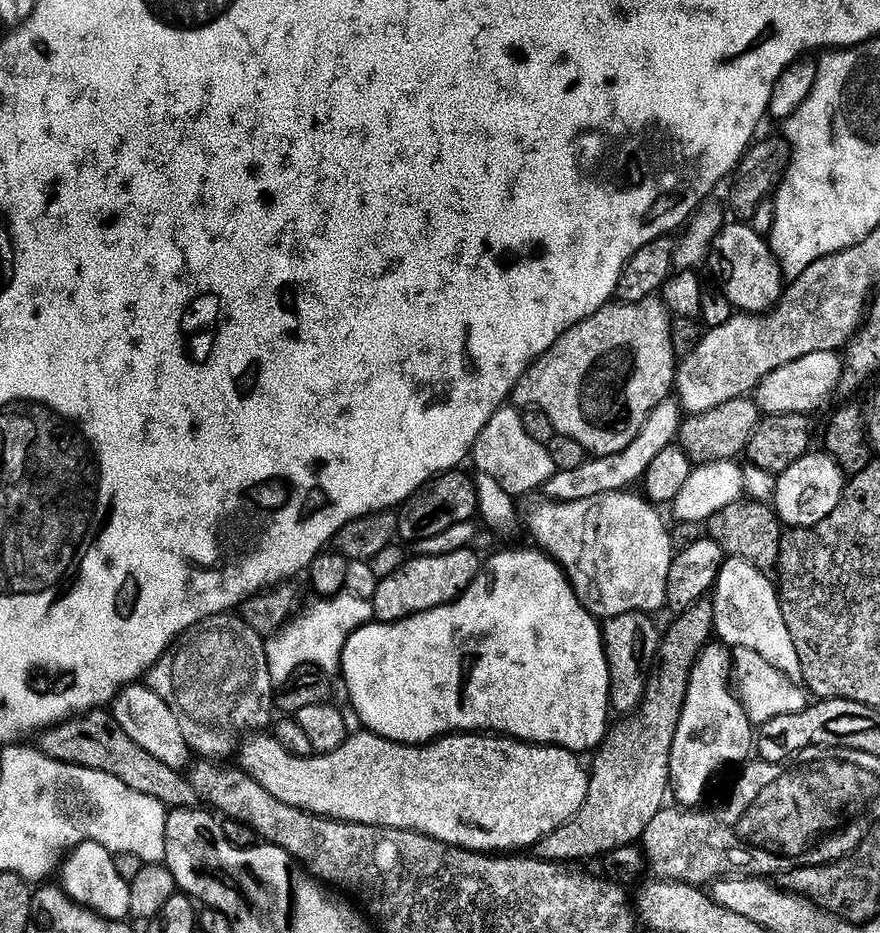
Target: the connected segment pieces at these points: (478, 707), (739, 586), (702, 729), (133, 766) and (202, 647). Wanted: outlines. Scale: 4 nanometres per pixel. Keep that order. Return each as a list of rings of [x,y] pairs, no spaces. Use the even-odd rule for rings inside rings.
[[[535,547],[520,548],[517,552],[500,552],[483,561],[482,571],[469,588],[451,604],[444,604],[429,612],[399,620],[397,624],[371,622],[358,629],[346,642],[339,671],[352,699],[352,708],[360,715],[365,729],[394,740],[397,744],[423,746],[449,734],[503,734],[530,744],[550,744],[577,754],[599,749],[610,732],[608,714],[611,705],[611,670],[604,650],[604,634],[595,616],[584,608],[576,597],[564,569],[547,552]]]
[[[728,556],[724,561],[716,579],[715,589],[710,596],[714,606],[715,635],[732,650],[741,649],[748,636],[760,636],[760,640],[748,640],[746,650],[752,650],[766,658],[782,675],[789,678],[799,677],[800,659],[798,650],[794,650],[794,638],[790,638],[790,630],[784,632],[786,618],[780,620],[783,616],[782,610],[776,612],[781,593],[778,591],[775,596],[768,596],[768,592],[764,592],[764,600],[760,600],[760,596],[756,596],[756,588],[752,588],[752,580],[740,580],[740,576],[748,576],[748,572],[752,572],[755,567],[752,565],[748,568],[749,565],[749,561],[734,556]],[[768,620],[772,620],[772,624],[768,624]],[[732,628],[740,628],[740,632],[732,632]]]
[[[712,642],[704,648],[696,659],[696,665],[690,674],[690,686],[686,690],[684,709],[680,711],[678,730],[674,734],[672,753],[670,754],[669,789],[675,803],[685,809],[699,807],[706,786],[712,775],[727,764],[743,765],[754,752],[754,725],[747,717],[747,711],[734,691],[733,684],[734,656],[723,643]]]
[[[93,710],[77,714],[53,727],[43,729],[39,733],[39,751],[51,760],[63,764],[73,764],[79,768],[102,770],[102,774],[110,774],[118,778],[118,782],[126,782],[130,790],[138,790],[138,794],[146,794],[156,798],[169,810],[192,810],[200,804],[198,794],[194,794],[194,786],[190,786],[187,775],[183,771],[166,766],[166,762],[158,762],[154,754],[142,750],[122,726],[118,726],[116,717],[108,710]]]
[[[232,614],[211,616],[209,620],[195,624],[146,674],[147,687],[154,689],[166,706],[170,706],[181,717],[189,716],[196,720],[191,726],[181,725],[182,736],[189,751],[203,759],[226,759],[224,757],[235,749],[239,732],[260,732],[267,729],[264,727],[268,723],[273,723],[274,685],[267,665],[265,641],[255,628],[251,628],[243,619],[235,620],[234,617]]]

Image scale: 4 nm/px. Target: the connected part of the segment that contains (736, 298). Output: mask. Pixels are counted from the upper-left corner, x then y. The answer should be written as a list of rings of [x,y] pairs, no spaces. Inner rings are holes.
[[[748,222],[725,223],[712,244],[711,263],[716,263],[719,291],[740,314],[768,314],[785,298],[786,277],[783,267],[772,252],[772,245],[755,232]]]

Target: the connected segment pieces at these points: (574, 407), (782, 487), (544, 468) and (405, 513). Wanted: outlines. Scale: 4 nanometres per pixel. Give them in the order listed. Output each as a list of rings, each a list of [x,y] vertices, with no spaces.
[[[651,298],[642,301],[641,304],[609,302],[606,307],[598,309],[590,318],[586,318],[581,324],[574,325],[569,332],[562,334],[562,338],[558,338],[558,342],[554,342],[554,346],[546,355],[540,357],[536,363],[531,364],[521,380],[516,383],[514,404],[538,404],[537,412],[546,414],[546,418],[550,418],[550,422],[561,437],[565,436],[566,439],[573,440],[576,444],[581,444],[586,451],[592,452],[590,454],[593,457],[616,455],[620,451],[626,450],[638,438],[639,432],[645,426],[647,419],[650,418],[651,412],[660,403],[673,395],[678,356],[676,360],[676,348],[672,345],[672,323],[674,323],[673,317],[659,299]]]
[[[809,452],[778,477],[774,492],[774,510],[788,528],[812,528],[834,513],[844,499],[846,474],[838,461],[826,452]]]
[[[505,406],[491,416],[484,432],[475,440],[470,458],[479,473],[492,476],[508,494],[521,498],[524,494],[545,487],[556,474],[558,465],[548,451],[547,445],[536,442],[527,434],[523,415],[515,407]]]
[[[460,470],[445,472],[443,476],[429,480],[420,491],[404,501],[398,512],[398,537],[405,545],[418,546],[427,539],[444,534],[452,526],[471,521],[477,515],[479,504],[473,477],[462,473]]]

